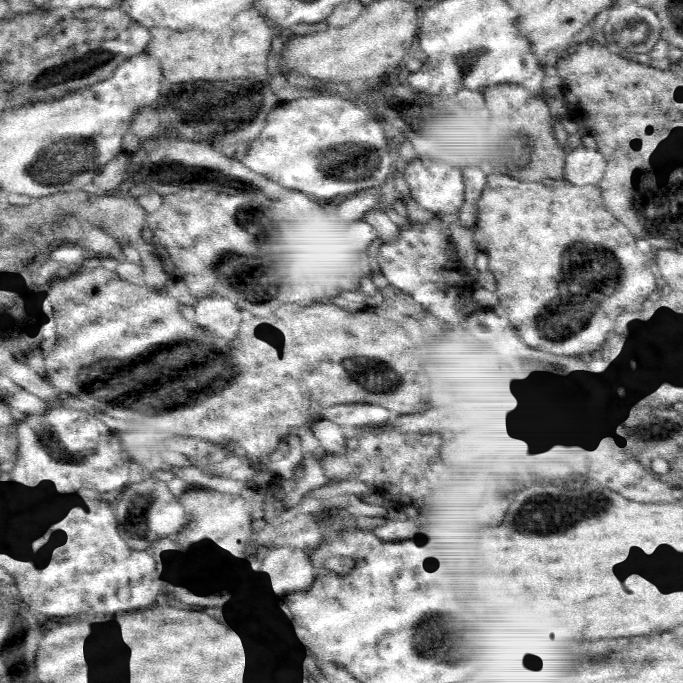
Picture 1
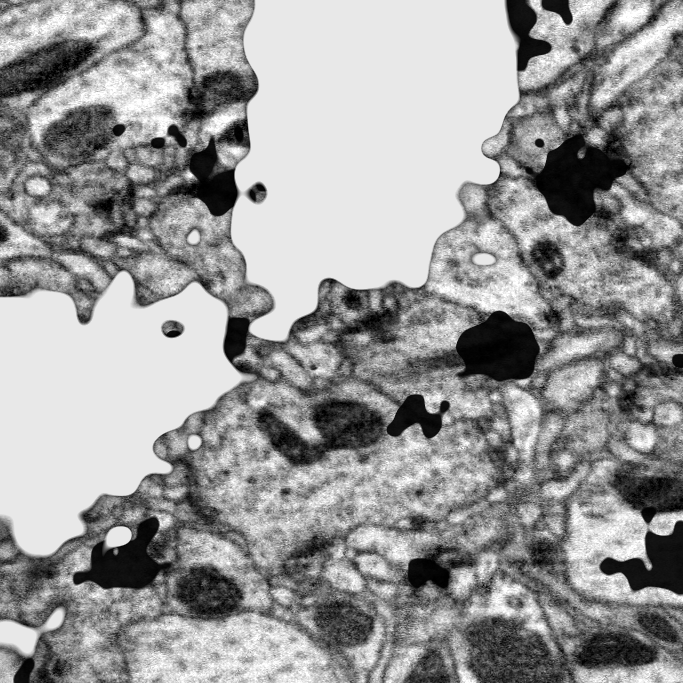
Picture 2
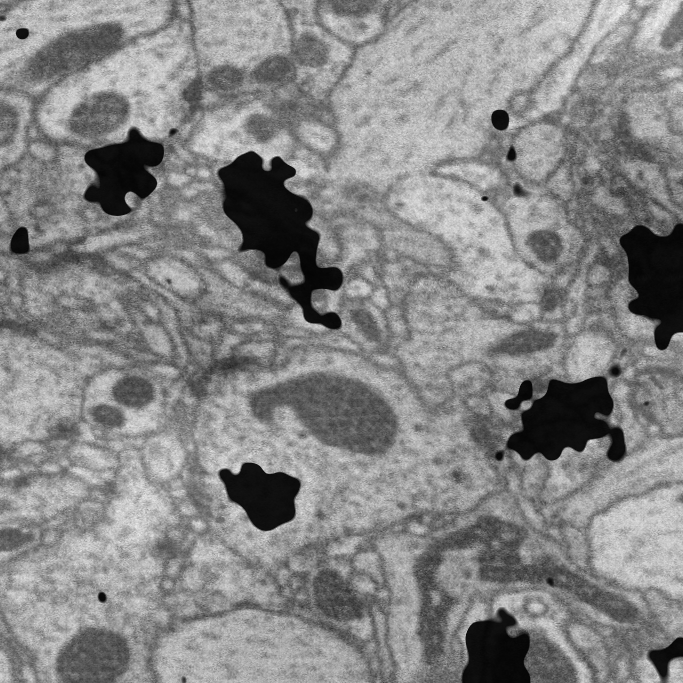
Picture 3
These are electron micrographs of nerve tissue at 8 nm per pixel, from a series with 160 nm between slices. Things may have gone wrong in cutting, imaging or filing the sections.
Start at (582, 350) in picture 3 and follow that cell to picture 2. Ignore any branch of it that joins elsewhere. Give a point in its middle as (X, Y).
(569, 387)

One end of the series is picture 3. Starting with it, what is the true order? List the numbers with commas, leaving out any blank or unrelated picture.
3, 2, 1

